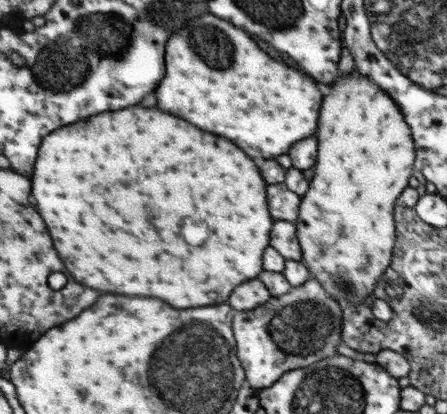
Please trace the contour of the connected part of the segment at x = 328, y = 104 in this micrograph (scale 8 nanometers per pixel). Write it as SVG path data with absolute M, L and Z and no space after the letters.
M353 74L339 78L323 98L323 114L319 114L319 134L315 134L315 140L315 176L308 182L309 190L301 198L301 209L293 223L301 248L301 261L327 294L339 302L359 306L373 292L391 260L395 242L393 204L407 188L407 180L413 172L415 148L410 127L390 95L367 77Z

